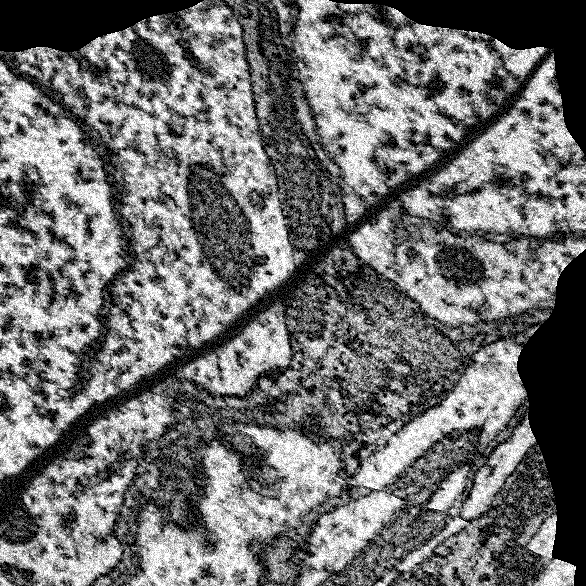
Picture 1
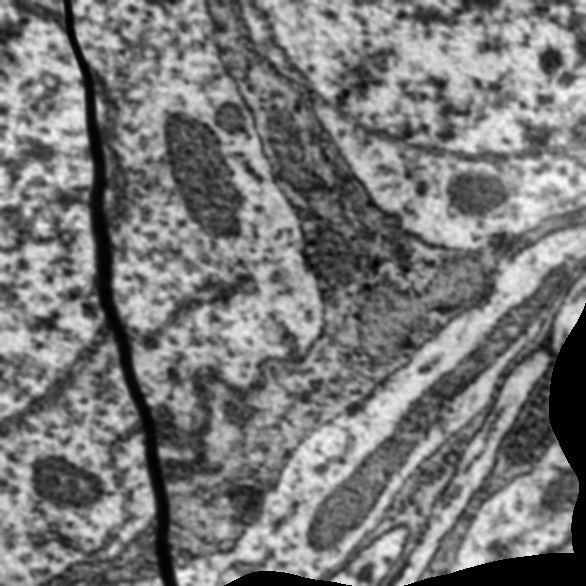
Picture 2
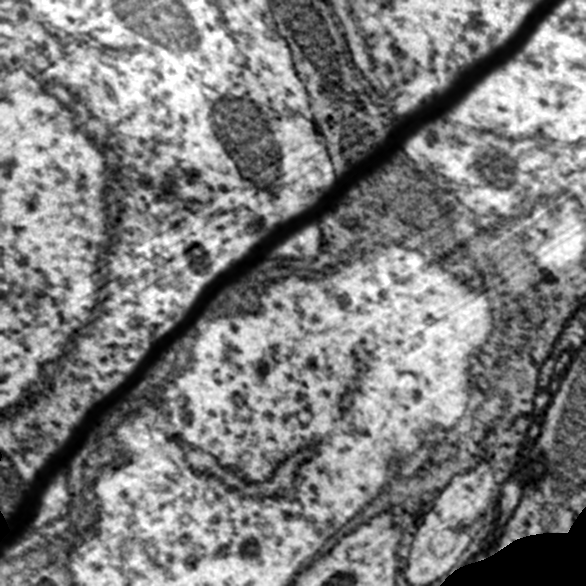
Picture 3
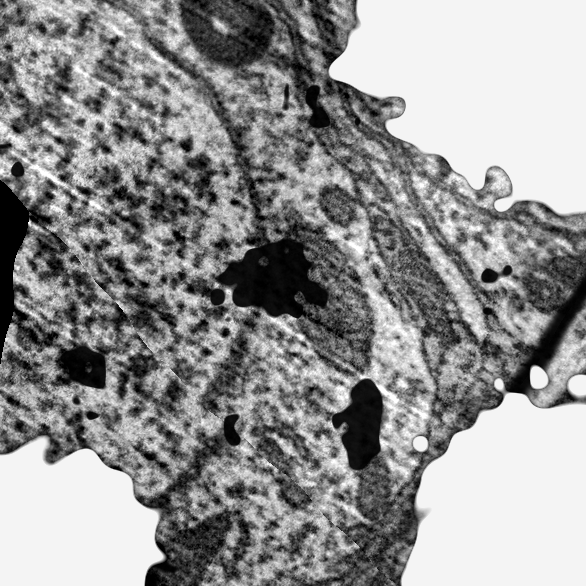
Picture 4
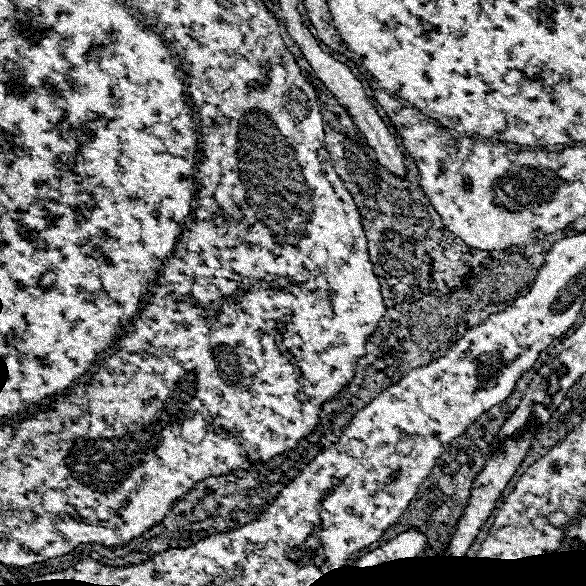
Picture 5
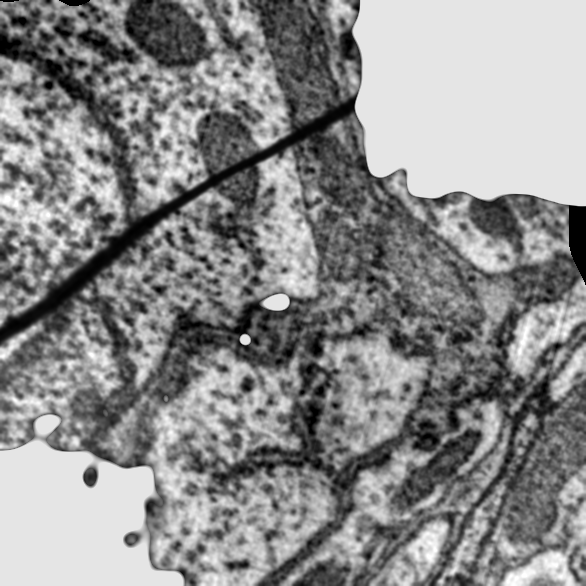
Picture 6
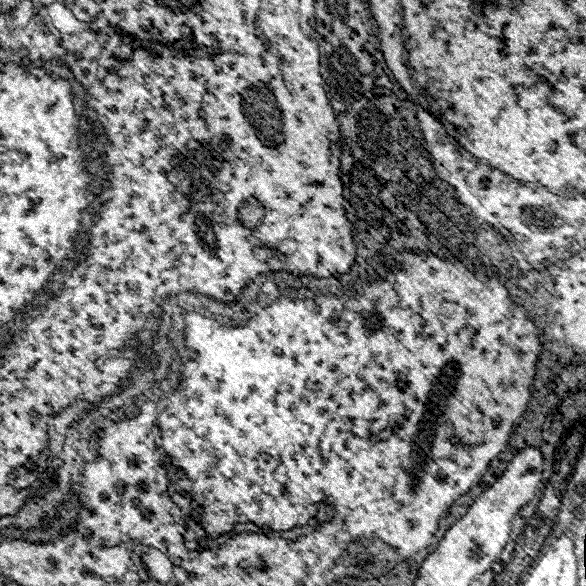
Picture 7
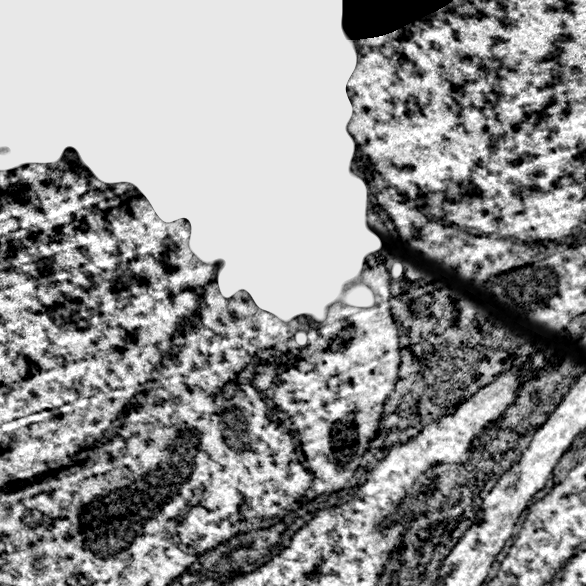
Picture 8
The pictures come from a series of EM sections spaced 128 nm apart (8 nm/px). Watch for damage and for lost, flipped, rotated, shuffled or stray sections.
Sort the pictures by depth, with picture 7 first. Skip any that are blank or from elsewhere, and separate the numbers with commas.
7, 3, 6, 1, 2, 5, 8, 4

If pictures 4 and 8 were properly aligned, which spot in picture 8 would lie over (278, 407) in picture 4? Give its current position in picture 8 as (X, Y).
(243, 389)

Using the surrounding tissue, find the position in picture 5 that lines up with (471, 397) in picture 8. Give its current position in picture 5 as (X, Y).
(461, 354)

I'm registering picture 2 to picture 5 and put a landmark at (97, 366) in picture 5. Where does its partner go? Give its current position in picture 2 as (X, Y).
(82, 395)

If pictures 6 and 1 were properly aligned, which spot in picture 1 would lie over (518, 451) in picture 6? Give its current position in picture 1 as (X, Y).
(479, 489)

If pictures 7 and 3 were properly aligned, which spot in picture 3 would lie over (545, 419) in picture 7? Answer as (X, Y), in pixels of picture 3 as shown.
(526, 359)

